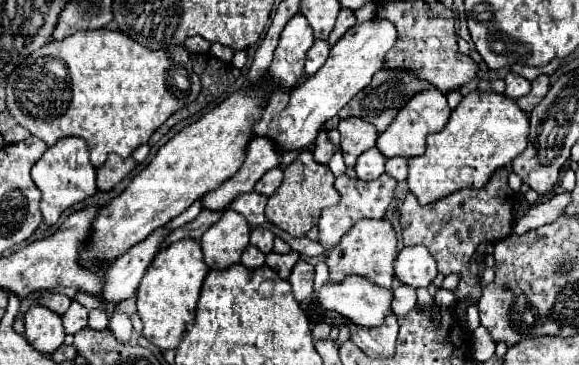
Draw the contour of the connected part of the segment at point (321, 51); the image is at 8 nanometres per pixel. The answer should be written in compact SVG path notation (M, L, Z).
M315 41L313 47L307 51L307 59L305 59L305 75L313 75L319 67L323 67L323 63L327 61L329 55L329 43L327 41Z

